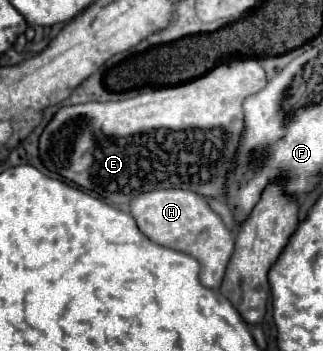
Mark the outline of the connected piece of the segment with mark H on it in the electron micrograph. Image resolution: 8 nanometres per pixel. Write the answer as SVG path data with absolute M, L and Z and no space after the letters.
M174 188L144 192L130 202L130 214L134 216L142 234L148 236L152 242L194 256L202 266L200 282L206 288L220 288L228 260L234 250L234 236L202 196Z

